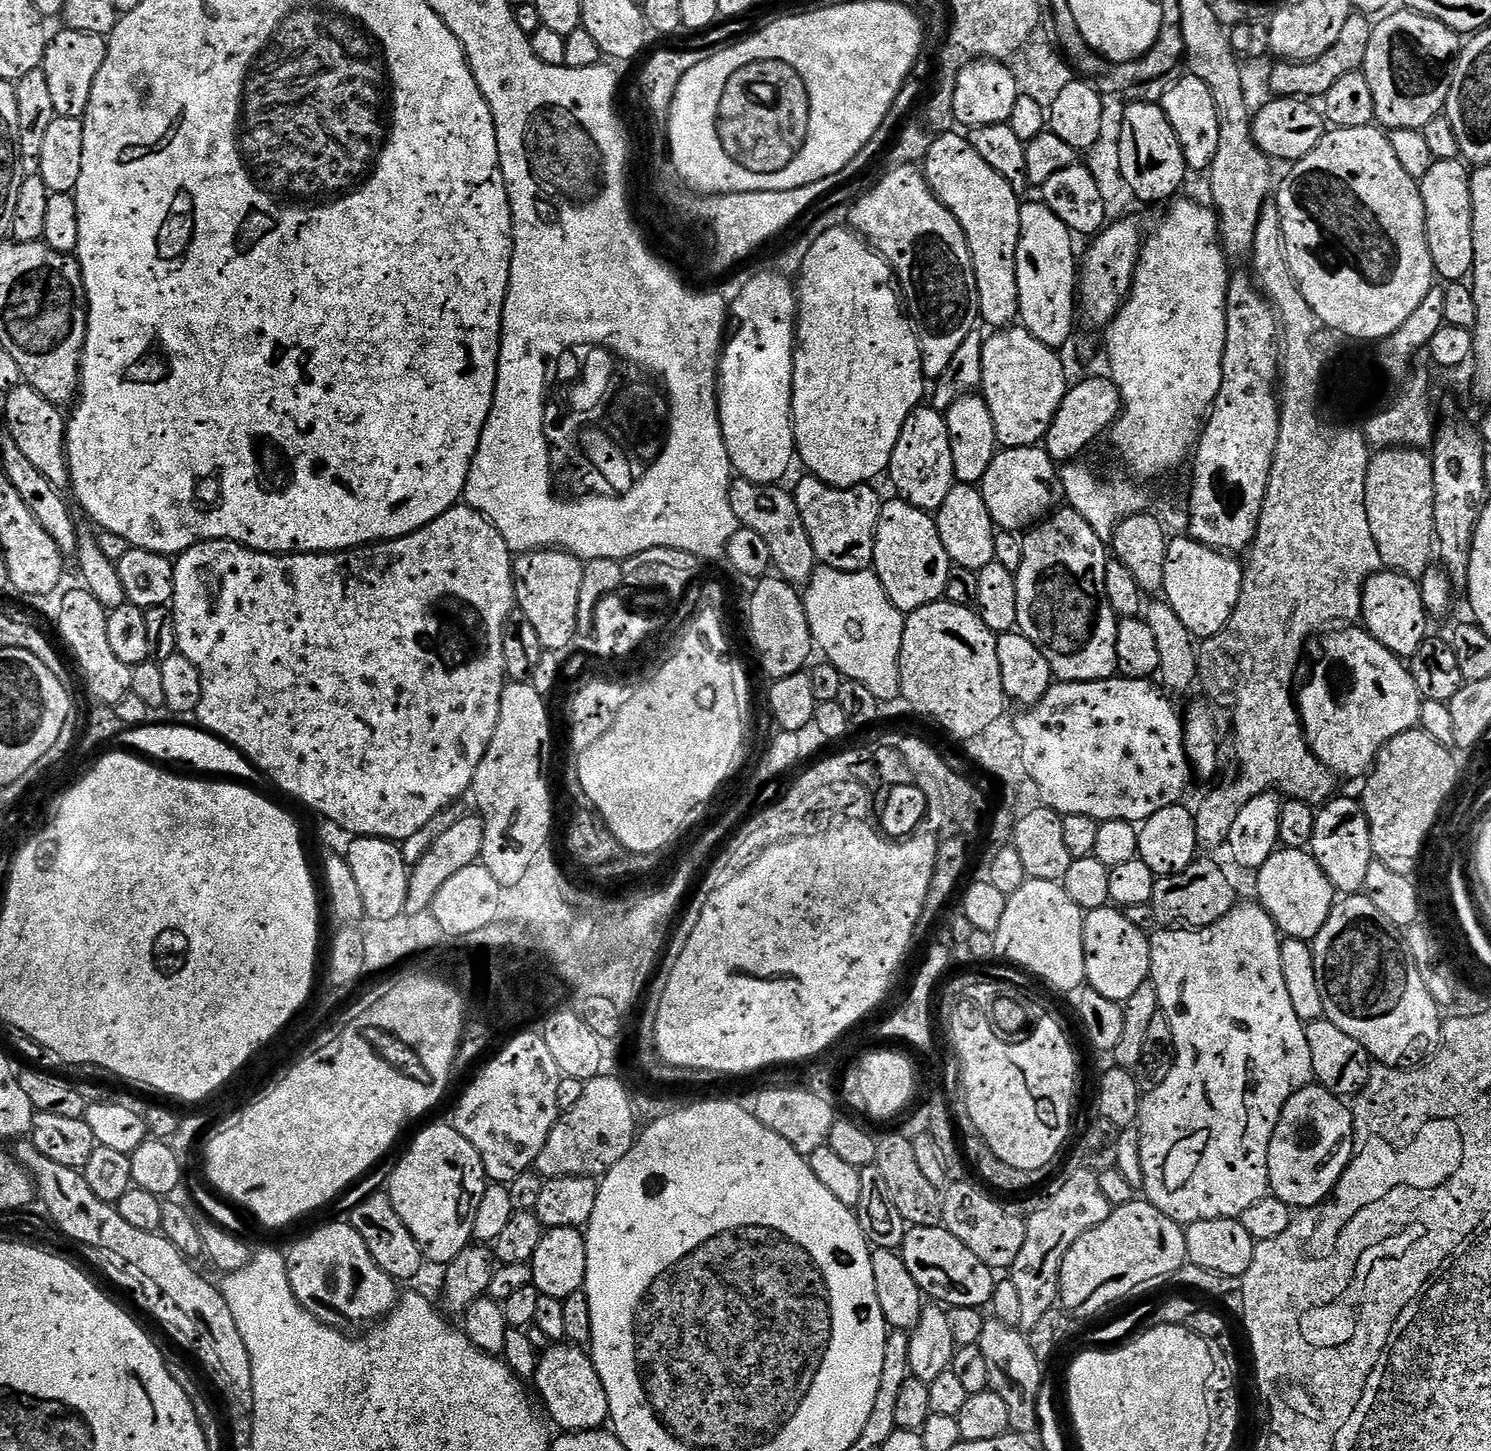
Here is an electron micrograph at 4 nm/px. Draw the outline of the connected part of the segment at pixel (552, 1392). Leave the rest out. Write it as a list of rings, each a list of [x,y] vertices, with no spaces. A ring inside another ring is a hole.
[[[556,1342],[537,1359],[536,1388],[544,1399],[544,1408],[554,1423],[565,1433],[603,1429],[609,1423],[608,1399],[598,1378],[591,1355],[583,1347],[567,1342]]]

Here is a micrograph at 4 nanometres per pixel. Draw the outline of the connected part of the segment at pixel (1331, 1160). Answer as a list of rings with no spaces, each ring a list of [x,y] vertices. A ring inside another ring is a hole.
[[[1319,1086],[1298,1090],[1286,1102],[1278,1126],[1272,1135],[1268,1151],[1268,1187],[1271,1195],[1286,1202],[1293,1210],[1314,1208],[1332,1195],[1346,1166],[1352,1160],[1356,1131],[1352,1125],[1351,1107],[1341,1097],[1330,1094]]]

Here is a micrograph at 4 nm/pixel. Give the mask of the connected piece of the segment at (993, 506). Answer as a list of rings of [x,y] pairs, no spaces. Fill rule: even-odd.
[[[1037,445],[997,451],[980,489],[992,523],[1001,531],[1022,532],[1033,527],[1063,501],[1064,495],[1057,463],[1045,447]]]

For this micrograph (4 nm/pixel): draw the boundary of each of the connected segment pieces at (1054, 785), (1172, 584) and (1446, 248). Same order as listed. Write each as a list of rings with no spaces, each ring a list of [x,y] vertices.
[[[1127,678],[1056,682],[1040,701],[1015,717],[1022,742],[1022,762],[1026,762],[1026,770],[1030,770],[1034,786],[1038,786],[1043,807],[1059,812],[1061,817],[1082,814],[1101,822],[1125,820],[1139,825],[1158,814],[1158,810],[1185,799],[1190,765],[1184,753],[1182,716],[1167,700],[1169,697],[1152,683],[1151,679]]]
[[[1187,534],[1169,539],[1162,596],[1193,637],[1207,638],[1226,626],[1244,581],[1244,568],[1236,560],[1239,559],[1199,544]]]
[[[1463,159],[1433,160],[1424,177],[1418,180],[1424,213],[1426,242],[1432,259],[1432,270],[1444,282],[1464,282],[1474,266],[1474,226],[1472,225],[1472,178]]]

